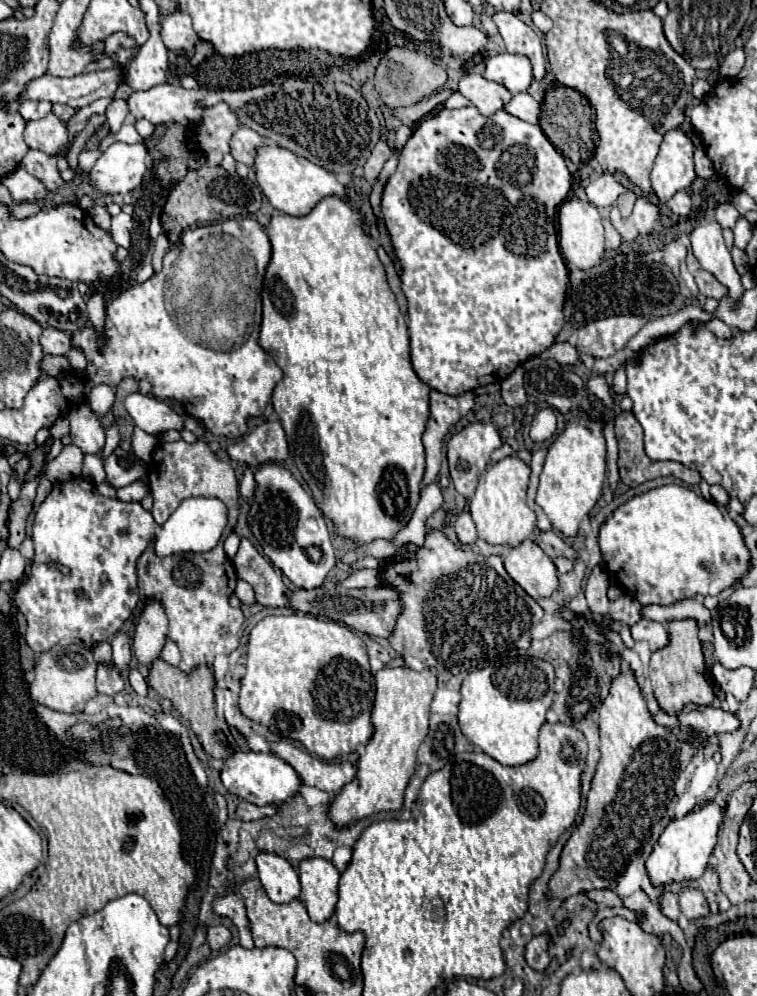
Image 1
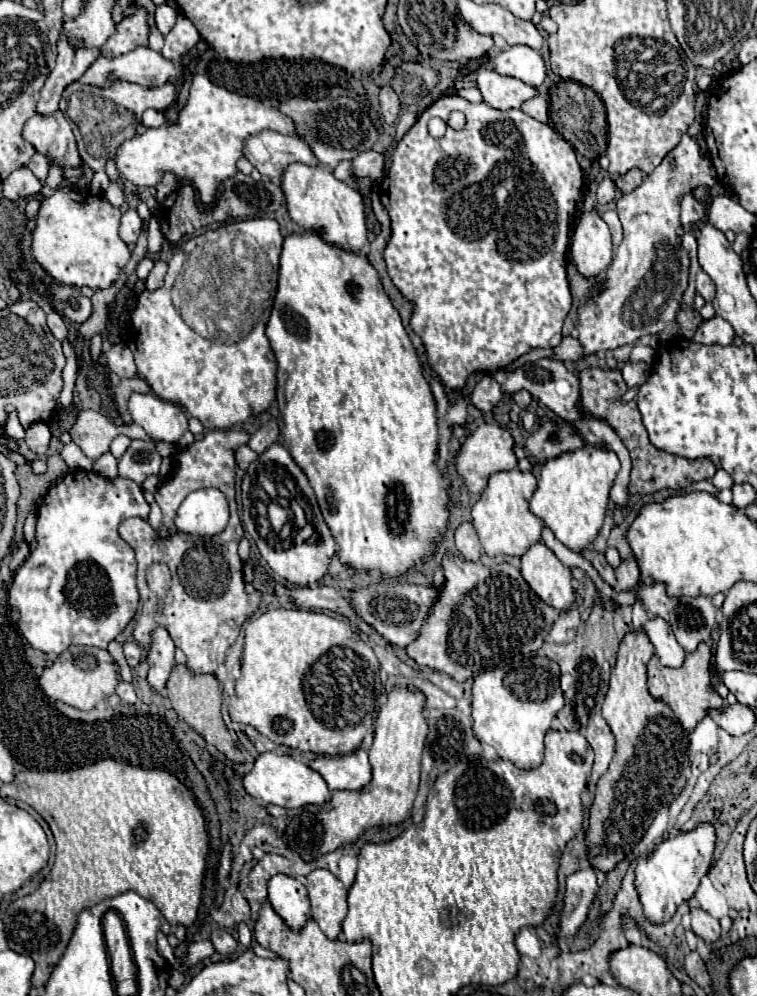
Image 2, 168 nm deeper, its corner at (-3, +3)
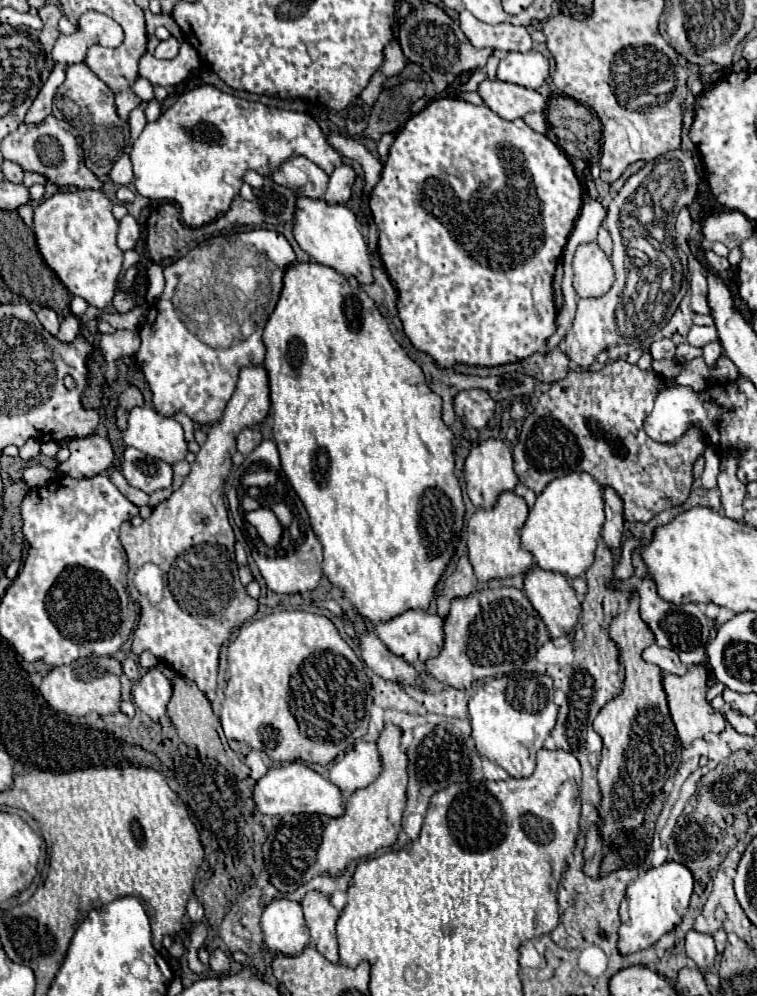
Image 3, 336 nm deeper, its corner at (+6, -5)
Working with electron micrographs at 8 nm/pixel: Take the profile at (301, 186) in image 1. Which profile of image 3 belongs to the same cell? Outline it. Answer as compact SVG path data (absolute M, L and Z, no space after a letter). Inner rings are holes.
M298 196L294 210L292 234L298 246L310 254L318 264L338 270L342 276L356 276L360 284L372 282L372 262L368 256L368 246L358 230L358 220L352 210L344 204L326 204L322 198Z

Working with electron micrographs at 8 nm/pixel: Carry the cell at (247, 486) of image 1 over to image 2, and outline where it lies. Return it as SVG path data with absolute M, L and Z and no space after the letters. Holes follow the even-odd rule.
M243 445L235 451L235 460L241 470L247 470L247 466L256 459L257 454L247 445Z

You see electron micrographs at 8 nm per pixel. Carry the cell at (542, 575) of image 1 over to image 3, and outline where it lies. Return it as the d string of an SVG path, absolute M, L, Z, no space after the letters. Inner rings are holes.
M538 566L530 568L524 576L524 594L532 602L534 610L542 616L548 632L552 638L570 634L578 626L578 614L580 614L580 602L576 600L576 594L570 586L570 582L558 574L558 572L546 572Z

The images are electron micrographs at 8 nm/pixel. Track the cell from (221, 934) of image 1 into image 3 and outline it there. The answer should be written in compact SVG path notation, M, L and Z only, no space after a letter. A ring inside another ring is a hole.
M222 950L210 952L210 968L214 972L218 972L218 974L228 972L228 968L230 968L230 956L226 952L222 952Z

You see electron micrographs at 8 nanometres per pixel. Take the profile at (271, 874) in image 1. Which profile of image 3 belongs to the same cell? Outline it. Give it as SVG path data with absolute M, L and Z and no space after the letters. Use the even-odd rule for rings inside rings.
M286 896L274 898L262 912L264 944L272 954L294 956L310 944L302 906Z

